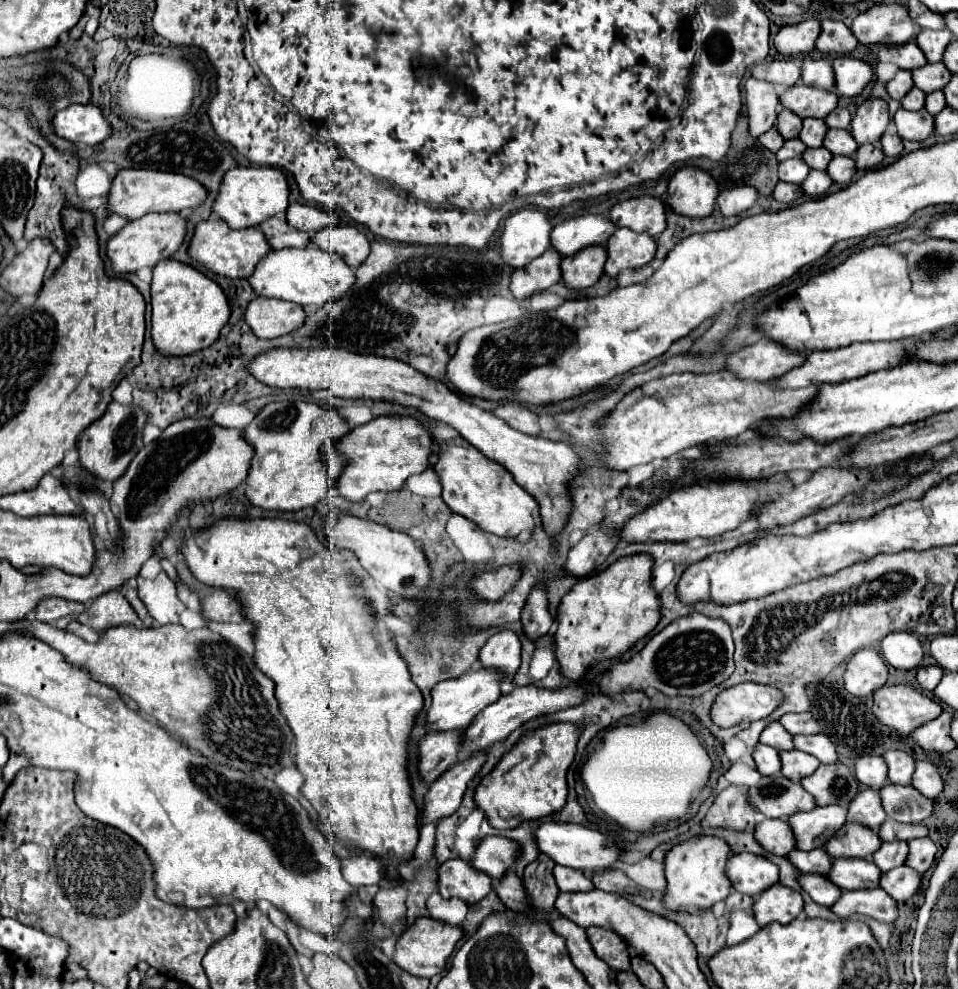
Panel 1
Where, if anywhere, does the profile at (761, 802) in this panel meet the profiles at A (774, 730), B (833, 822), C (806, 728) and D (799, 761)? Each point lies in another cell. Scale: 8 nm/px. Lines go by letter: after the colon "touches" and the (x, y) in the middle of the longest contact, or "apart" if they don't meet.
A: apart
B: touches (800, 811)
C: apart
D: touches (789, 778)

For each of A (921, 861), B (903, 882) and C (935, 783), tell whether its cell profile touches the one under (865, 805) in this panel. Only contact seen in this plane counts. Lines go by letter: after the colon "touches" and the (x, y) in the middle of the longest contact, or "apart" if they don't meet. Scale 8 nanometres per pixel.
A: apart
B: apart
C: apart

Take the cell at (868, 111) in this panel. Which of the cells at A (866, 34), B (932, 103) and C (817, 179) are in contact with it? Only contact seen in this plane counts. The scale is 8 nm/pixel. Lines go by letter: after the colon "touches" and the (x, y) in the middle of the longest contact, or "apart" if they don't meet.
A: apart
B: apart
C: apart

